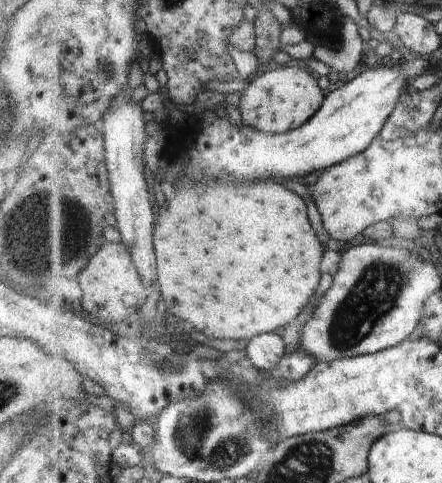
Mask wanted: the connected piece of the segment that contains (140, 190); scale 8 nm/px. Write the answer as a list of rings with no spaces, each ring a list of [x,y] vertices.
[[[121,93],[116,102],[110,109],[110,113],[105,115],[105,133],[106,151],[108,167],[111,179],[113,179],[113,190],[116,198],[116,218],[118,219],[118,228],[122,235],[124,245],[129,249],[133,262],[136,264],[145,286],[151,291],[151,285],[159,283],[160,271],[158,267],[158,258],[155,251],[155,211],[153,211],[153,201],[151,201],[151,183],[145,175],[146,165],[146,147],[149,139],[148,123],[146,113],[143,111],[140,103],[127,101],[126,94]]]

